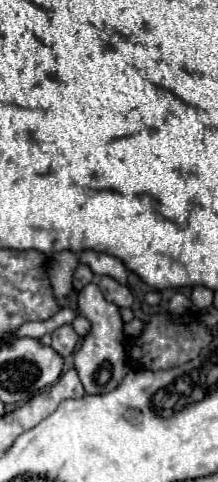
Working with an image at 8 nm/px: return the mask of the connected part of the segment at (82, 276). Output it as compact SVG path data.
M79 265L77 271L75 271L75 275L73 275L73 287L75 287L75 291L81 291L93 279L95 279L95 275L91 273L91 269L87 269L87 265Z

